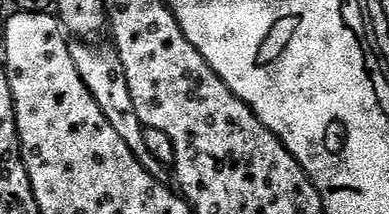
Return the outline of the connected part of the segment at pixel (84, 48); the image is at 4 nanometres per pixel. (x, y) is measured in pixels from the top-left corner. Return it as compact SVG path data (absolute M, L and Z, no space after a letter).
M93 42L70 43L71 62L75 62L75 70L79 70L79 78L83 78L83 86L91 90L91 98L99 102L99 110L103 110L103 118L111 122L115 134L126 142L127 148L153 177L164 179L166 165L155 160L145 145L143 125L139 122L139 114L135 114L135 102L131 102L131 90L127 86L127 74L123 74L123 62L117 57L112 47L96 48Z

